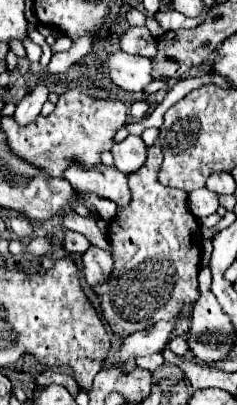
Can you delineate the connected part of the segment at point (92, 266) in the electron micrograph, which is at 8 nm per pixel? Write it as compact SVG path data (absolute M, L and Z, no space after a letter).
M92 245L82 257L82 269L84 269L84 277L88 285L94 287L96 283L108 281L108 275L112 273L112 263L114 261L108 251Z

